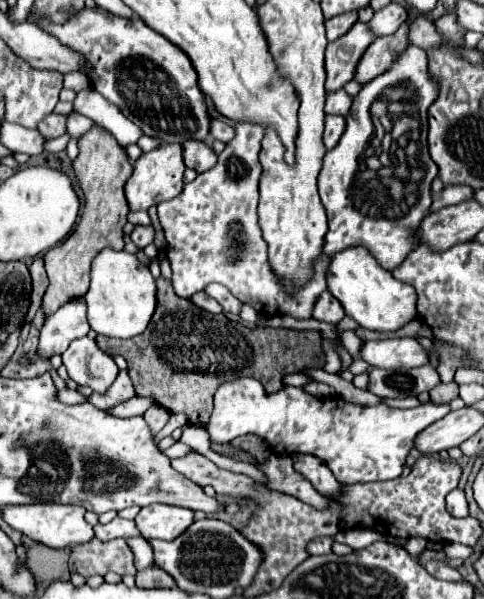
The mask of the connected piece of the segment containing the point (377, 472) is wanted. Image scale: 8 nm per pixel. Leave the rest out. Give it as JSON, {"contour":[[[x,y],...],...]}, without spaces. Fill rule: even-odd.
{"contour":[[[236,378],[236,380],[224,382],[218,388],[218,392],[214,396],[214,410],[210,414],[206,430],[211,441],[218,443],[227,443],[246,434],[256,434],[262,440],[266,440],[274,452],[280,452],[280,454],[302,452],[302,454],[318,456],[334,472],[338,482],[352,484],[352,482],[374,482],[374,480],[398,478],[400,470],[406,462],[406,456],[414,446],[414,438],[424,428],[428,428],[436,420],[444,418],[448,412],[450,412],[448,404],[432,404],[432,402],[426,406],[410,408],[410,410],[388,408],[384,404],[364,408],[364,406],[348,404],[338,396],[336,398],[314,398],[308,392],[304,392],[302,388],[294,388],[294,386],[286,386],[284,390],[280,390],[276,394],[268,394],[258,380]]]}

